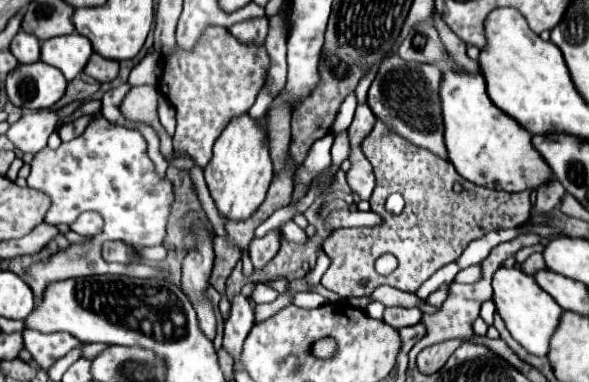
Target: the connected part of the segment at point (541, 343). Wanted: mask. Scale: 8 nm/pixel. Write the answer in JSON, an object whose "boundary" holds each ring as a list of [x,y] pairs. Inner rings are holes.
{"boundary":[[[503,267],[495,271],[493,275],[493,301],[497,305],[497,313],[503,317],[509,333],[513,335],[515,341],[519,341],[529,353],[537,357],[547,357],[549,355],[549,341],[551,335],[559,327],[559,319],[563,315],[563,309],[555,303],[555,299],[543,291],[533,277],[527,277],[521,269],[517,267]]]}

